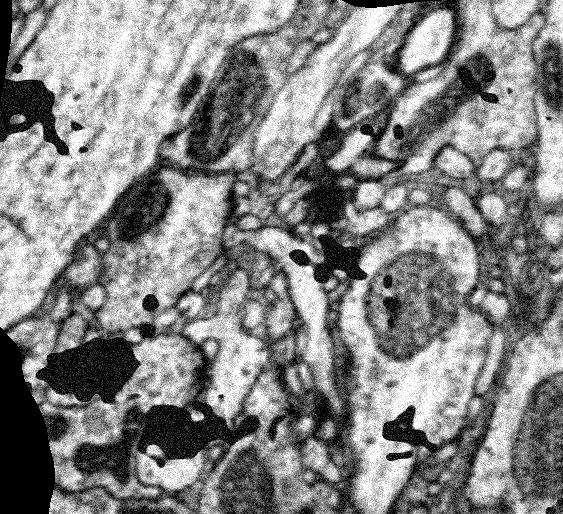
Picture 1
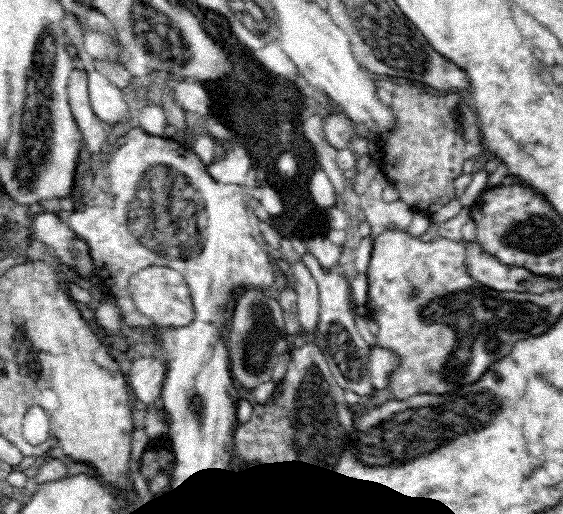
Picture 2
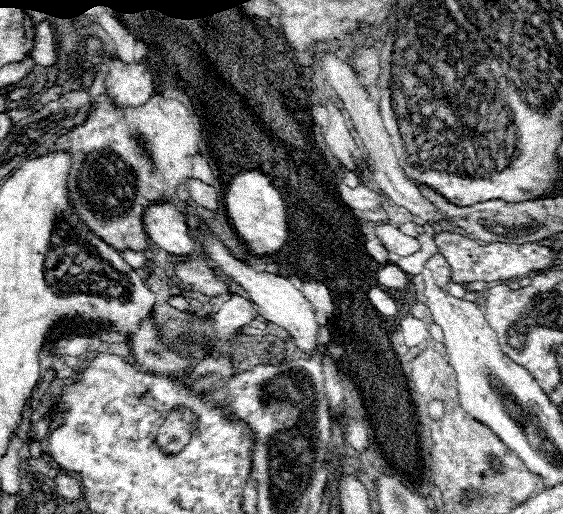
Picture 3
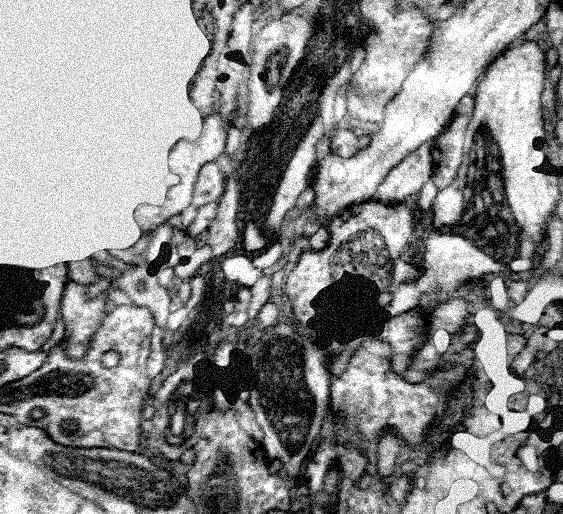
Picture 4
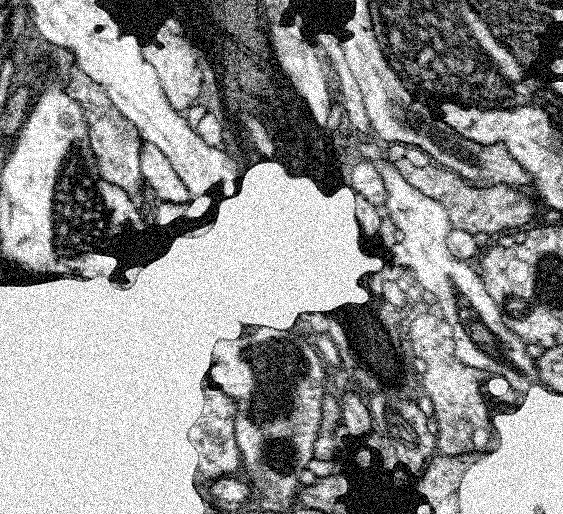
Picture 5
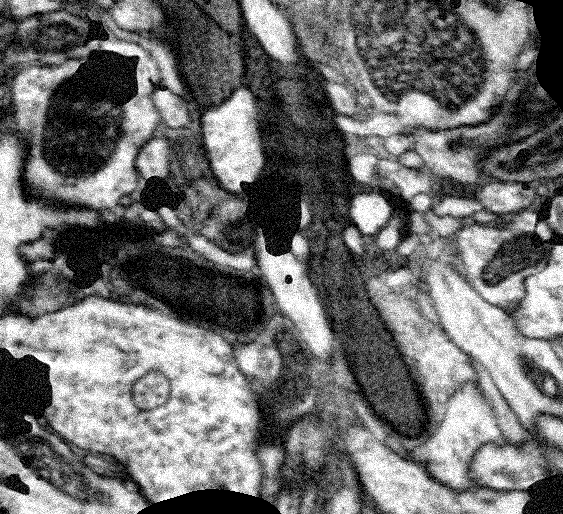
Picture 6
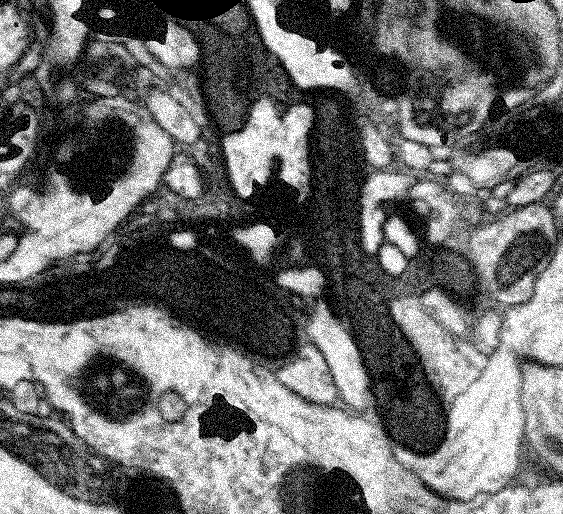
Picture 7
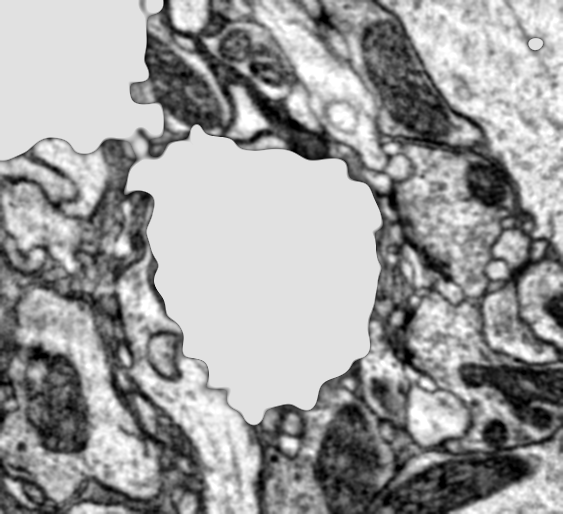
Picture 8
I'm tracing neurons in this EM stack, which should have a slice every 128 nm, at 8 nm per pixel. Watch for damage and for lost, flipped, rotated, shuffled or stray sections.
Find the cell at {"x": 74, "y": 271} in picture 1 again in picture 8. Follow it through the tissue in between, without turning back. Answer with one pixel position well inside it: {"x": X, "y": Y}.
{"x": 511, "y": 244}

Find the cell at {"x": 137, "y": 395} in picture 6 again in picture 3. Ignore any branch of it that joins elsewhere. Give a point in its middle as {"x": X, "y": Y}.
{"x": 174, "y": 435}

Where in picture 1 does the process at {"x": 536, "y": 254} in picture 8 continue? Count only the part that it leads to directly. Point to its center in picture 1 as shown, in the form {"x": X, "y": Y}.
{"x": 61, "y": 309}

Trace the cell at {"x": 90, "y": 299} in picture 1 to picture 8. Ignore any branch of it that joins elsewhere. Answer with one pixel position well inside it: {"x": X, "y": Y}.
{"x": 496, "y": 271}

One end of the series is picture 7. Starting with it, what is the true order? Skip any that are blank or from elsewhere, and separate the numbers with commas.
7, 6, 3, 5, 4, 2, 8, 1

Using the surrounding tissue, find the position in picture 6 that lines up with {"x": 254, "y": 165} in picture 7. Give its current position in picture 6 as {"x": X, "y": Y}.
{"x": 235, "y": 150}

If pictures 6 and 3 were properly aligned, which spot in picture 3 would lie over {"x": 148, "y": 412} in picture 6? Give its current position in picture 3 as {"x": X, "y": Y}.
{"x": 165, "y": 473}

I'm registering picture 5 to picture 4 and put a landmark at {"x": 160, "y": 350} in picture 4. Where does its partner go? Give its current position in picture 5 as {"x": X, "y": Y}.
{"x": 407, "y": 353}

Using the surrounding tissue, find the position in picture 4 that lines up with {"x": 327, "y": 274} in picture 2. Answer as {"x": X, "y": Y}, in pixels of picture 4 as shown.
{"x": 201, "y": 325}

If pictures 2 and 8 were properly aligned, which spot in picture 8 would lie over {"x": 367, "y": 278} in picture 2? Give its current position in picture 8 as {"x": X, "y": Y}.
{"x": 411, "y": 330}

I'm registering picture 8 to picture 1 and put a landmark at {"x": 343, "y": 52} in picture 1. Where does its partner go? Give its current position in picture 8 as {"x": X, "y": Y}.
{"x": 272, "y": 9}

